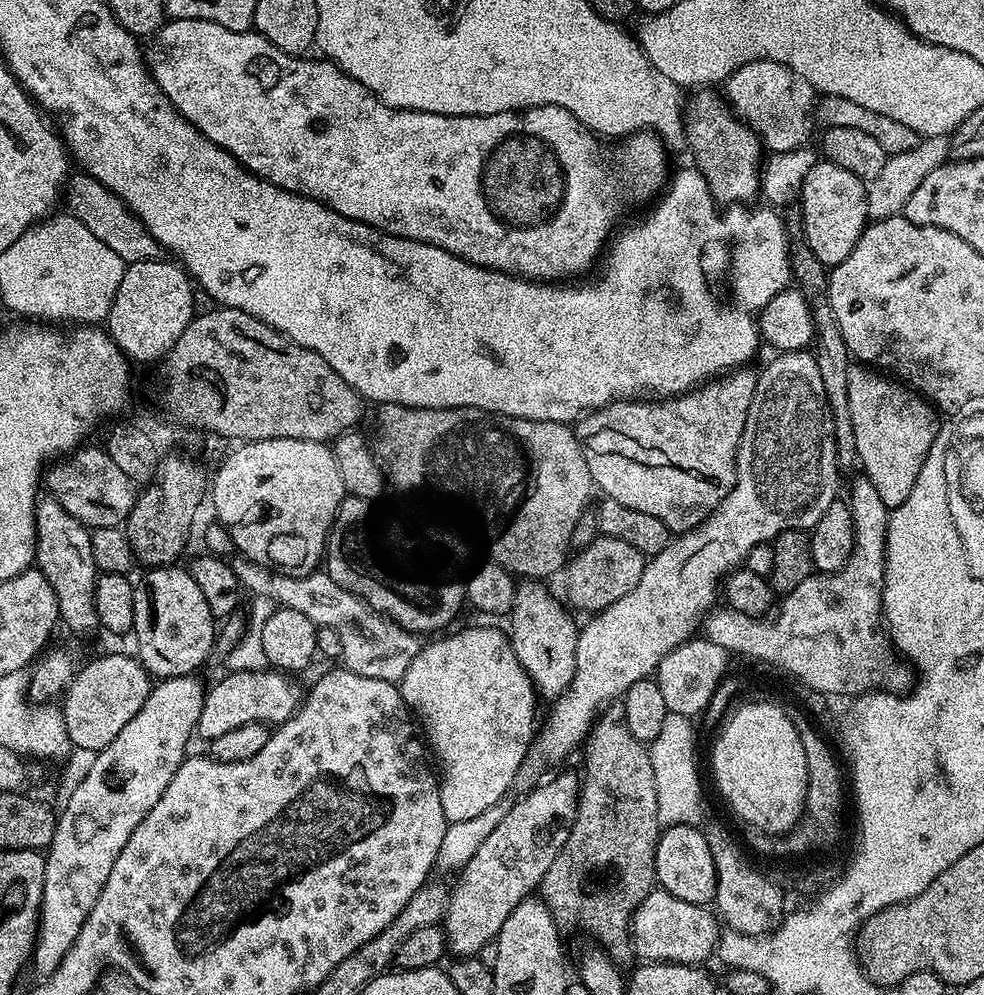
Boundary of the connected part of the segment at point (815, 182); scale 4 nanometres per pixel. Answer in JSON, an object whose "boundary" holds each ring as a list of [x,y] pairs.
{"boundary":[[[821,159],[812,167],[810,174],[806,174],[806,182],[800,187],[798,200],[800,204],[804,203],[807,249],[820,264],[834,266],[838,262],[846,262],[850,250],[858,246],[858,238],[870,223],[867,194],[865,181],[826,159]]]}

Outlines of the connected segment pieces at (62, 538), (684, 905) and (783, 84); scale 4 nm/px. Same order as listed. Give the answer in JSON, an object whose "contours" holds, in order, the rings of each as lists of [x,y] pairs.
{"contours":[[[[40,498],[36,502],[36,554],[35,567],[46,578],[58,600],[60,620],[72,632],[88,632],[97,627],[94,610],[96,589],[96,563],[92,554],[92,534],[79,524],[58,502]]],[[[653,890],[636,906],[632,915],[632,951],[644,962],[662,964],[703,965],[717,951],[722,935],[722,924],[711,907],[694,902],[682,902],[674,894]]],[[[773,60],[746,62],[742,66],[738,66],[738,70],[731,72],[728,79],[723,81],[722,92],[732,111],[749,128],[755,130],[763,147],[769,153],[793,152],[796,148],[805,147],[811,141],[808,139],[812,136],[812,120],[814,124],[814,109],[818,103],[818,93],[806,78],[802,78],[802,74],[796,74],[794,70],[790,70],[784,64]]]]}

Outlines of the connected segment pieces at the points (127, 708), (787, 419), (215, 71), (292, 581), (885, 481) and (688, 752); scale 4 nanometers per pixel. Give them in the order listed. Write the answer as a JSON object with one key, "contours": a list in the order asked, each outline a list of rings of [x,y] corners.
{"contours":[[[[135,655],[96,656],[84,669],[77,671],[62,693],[62,713],[66,734],[73,749],[95,754],[102,752],[118,738],[118,733],[146,702],[153,681]]],[[[808,350],[803,352],[786,352],[777,355],[775,358],[777,360],[770,361],[765,366],[764,373],[761,371],[756,378],[756,393],[750,402],[750,410],[746,414],[746,426],[742,430],[742,442],[738,446],[738,454],[736,455],[736,481],[730,490],[730,494],[726,494],[724,501],[697,528],[691,528],[688,532],[681,532],[675,538],[669,539],[667,546],[658,555],[651,557],[647,561],[642,578],[640,578],[636,588],[632,592],[618,599],[612,605],[606,606],[605,609],[596,612],[590,619],[592,621],[585,628],[583,625],[579,629],[578,650],[576,651],[576,673],[567,690],[561,694],[559,699],[553,701],[551,705],[552,710],[544,726],[542,724],[537,734],[533,737],[533,742],[528,748],[527,756],[523,760],[522,766],[519,767],[518,774],[515,775],[515,782],[513,784],[515,789],[524,792],[531,791],[542,778],[540,776],[547,763],[554,764],[564,759],[575,748],[577,751],[583,745],[584,741],[588,739],[592,725],[596,723],[606,702],[619,701],[624,693],[630,690],[630,686],[634,686],[634,682],[649,679],[655,673],[656,669],[659,668],[662,658],[666,658],[666,654],[673,652],[679,644],[685,644],[687,640],[693,639],[695,632],[692,631],[695,628],[697,631],[701,627],[706,614],[713,611],[714,605],[717,603],[715,600],[716,596],[718,600],[718,593],[721,591],[722,581],[727,577],[729,572],[735,572],[737,568],[741,567],[747,561],[748,552],[754,550],[754,546],[775,541],[777,536],[795,528],[811,530],[818,522],[818,518],[822,518],[822,514],[826,514],[828,507],[838,498],[839,492],[836,491],[840,488],[842,469],[838,462],[838,454],[836,453],[834,418],[832,417],[832,408],[828,405],[826,386],[822,382],[822,370],[818,368],[815,355]]],[[[169,19],[156,33],[151,44],[152,81],[160,87],[162,94],[166,94],[176,111],[190,121],[203,136],[210,138],[210,142],[225,148],[241,166],[250,169],[255,176],[261,176],[263,180],[270,181],[282,190],[319,200],[338,214],[377,228],[380,232],[389,232],[391,236],[400,236],[403,240],[421,240],[424,244],[438,246],[471,264],[508,272],[512,276],[523,276],[526,280],[564,282],[569,278],[583,277],[587,273],[584,271],[601,259],[617,227],[616,215],[620,212],[620,195],[624,188],[620,185],[619,178],[600,161],[601,141],[562,106],[551,104],[489,116],[443,116],[392,108],[366,86],[347,76],[331,59],[308,60],[309,58],[291,56],[278,50],[278,46],[274,46],[255,30],[235,32],[226,30],[226,26],[216,26],[214,22],[205,20]]],[[[243,558],[233,559],[231,565],[245,593],[270,598],[281,608],[298,610],[298,614],[306,614],[306,618],[310,618],[317,628],[335,630],[338,638],[342,638],[344,647],[343,667],[349,668],[354,674],[362,674],[362,678],[398,682],[420,653],[422,640],[419,635],[398,626],[353,592],[338,586],[338,582],[334,582],[327,571],[317,570],[308,576],[284,576],[263,564]]],[[[868,366],[849,367],[848,389],[850,422],[854,422],[854,442],[859,467],[864,467],[863,475],[870,482],[874,482],[874,490],[878,490],[878,498],[882,498],[886,507],[891,510],[902,506],[902,502],[910,498],[910,490],[914,490],[914,482],[918,482],[918,474],[922,474],[922,466],[934,446],[934,438],[940,432],[941,421],[936,420],[937,409],[911,387]]],[[[669,712],[658,738],[647,745],[650,766],[657,770],[654,782],[658,790],[658,814],[661,825],[673,828],[679,824],[703,825],[704,788],[700,785],[700,764],[696,761],[696,728],[691,719],[677,712]]]]}

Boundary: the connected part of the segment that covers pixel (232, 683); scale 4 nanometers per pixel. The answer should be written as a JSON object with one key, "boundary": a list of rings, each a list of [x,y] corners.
{"boundary":[[[249,670],[246,672],[229,671],[216,685],[209,687],[204,694],[204,705],[198,725],[198,736],[204,742],[218,738],[218,734],[227,734],[230,730],[238,730],[238,726],[247,724],[263,724],[279,726],[294,715],[302,703],[302,690],[279,670]]]}

